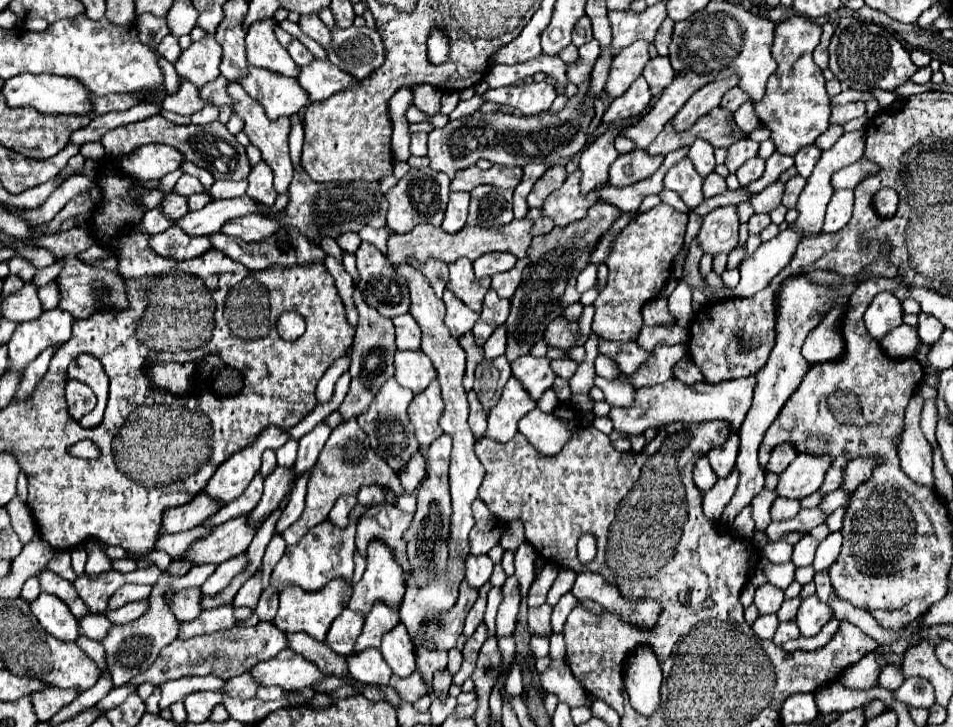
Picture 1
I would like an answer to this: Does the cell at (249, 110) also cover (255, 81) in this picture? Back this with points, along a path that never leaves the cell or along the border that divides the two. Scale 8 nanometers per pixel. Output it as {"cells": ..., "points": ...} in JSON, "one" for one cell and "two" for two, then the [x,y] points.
{"cells":"two","points":[[236,82],[245,89],[246,94],[251,99],[261,104],[269,119],[277,120],[284,116],[290,117]]}

